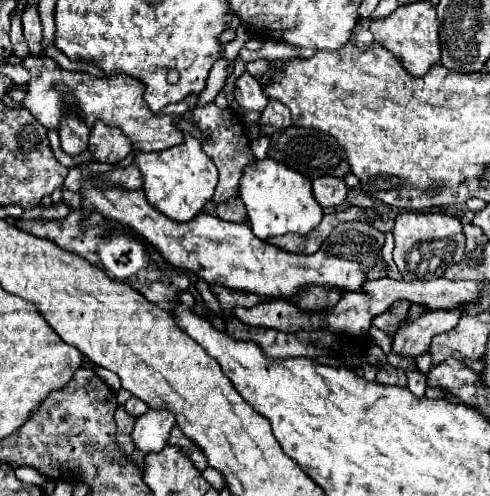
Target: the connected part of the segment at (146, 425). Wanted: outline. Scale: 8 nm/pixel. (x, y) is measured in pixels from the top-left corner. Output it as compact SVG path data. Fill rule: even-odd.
M148 408L148 412L138 416L132 430L136 448L144 454L160 452L166 446L168 434L174 424L176 422L172 420L172 412L168 412L168 408Z

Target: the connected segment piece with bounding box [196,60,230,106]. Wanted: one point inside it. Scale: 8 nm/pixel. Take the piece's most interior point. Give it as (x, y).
(217, 77)

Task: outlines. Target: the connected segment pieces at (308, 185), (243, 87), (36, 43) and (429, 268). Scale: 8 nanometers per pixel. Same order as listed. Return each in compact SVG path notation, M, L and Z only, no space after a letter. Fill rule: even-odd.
M256 160L254 164L244 168L244 176L240 180L240 198L246 206L250 228L256 238L266 240L272 236L284 234L308 234L314 232L320 224L324 212L322 206L314 200L312 182L300 172L272 160Z
M244 72L238 80L236 80L236 88L234 88L234 98L240 104L240 108L244 110L256 110L262 112L268 104L268 96L262 92L260 82L250 74Z
M28 6L22 14L22 28L24 28L24 38L30 48L30 54L40 54L42 52L42 26L40 18L36 12L36 6Z
M402 212L394 226L394 262L404 280L434 280L464 256L462 222L440 212Z

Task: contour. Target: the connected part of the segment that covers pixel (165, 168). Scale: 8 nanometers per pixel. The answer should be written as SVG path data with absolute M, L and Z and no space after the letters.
M184 132L184 142L174 148L162 152L150 152L150 154L136 152L134 164L144 176L146 200L158 212L162 212L164 216L176 222L188 222L190 218L194 218L212 198L214 188L218 184L218 170L214 162L202 152L200 140L194 138L190 132Z

